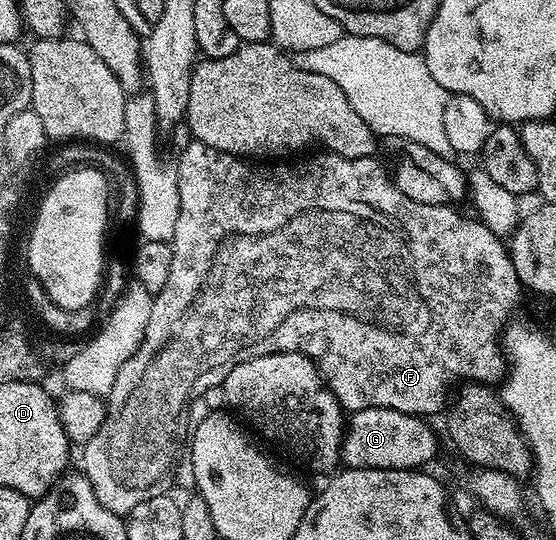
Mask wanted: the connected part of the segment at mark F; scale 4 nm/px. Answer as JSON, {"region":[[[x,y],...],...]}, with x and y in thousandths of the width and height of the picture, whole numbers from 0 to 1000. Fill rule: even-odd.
{"region":[[[342,257],[342,259],[340,259],[340,261],[338,261],[338,265],[340,265],[340,269],[336,269],[336,270],[335,270],[335,274],[333,274],[333,276],[329,276],[329,278],[327,278],[327,281],[326,281],[326,291],[322,291],[322,293],[320,293],[320,296],[318,296],[318,304],[317,304],[317,302],[315,302],[315,317],[317,317],[317,320],[318,320],[318,330],[320,330],[320,348],[322,348],[322,404],[320,404],[320,411],[318,411],[318,413],[317,413],[317,417],[315,417],[315,430],[313,430],[313,437],[311,437],[311,443],[309,443],[309,446],[308,446],[308,454],[309,454],[309,463],[311,463],[311,469],[309,469],[309,470],[308,470],[308,504],[306,504],[306,507],[304,507],[304,509],[302,509],[302,517],[300,517],[300,526],[299,526],[299,530],[295,530],[295,533],[293,533],[293,537],[288,537],[288,539],[286,539],[286,543],[282,543],[282,546],[277,546],[277,550],[275,550],[275,565],[273,565],[273,567],[272,567],[272,596],[264,596],[264,611],[263,611],[263,613],[261,613],[261,624],[259,624],[259,626],[257,626],[257,633],[255,633],[255,635],[254,635],[254,639],[252,639],[252,641],[250,641],[250,648],[243,648],[243,656],[236,656],[236,663],[228,663],[228,670],[221,670],[221,685],[214,685],[214,700],[207,700],[207,715],[205,715],[205,717],[203,717],[203,720],[201,720],[201,722],[198,722],[198,726],[196,726],[196,731],[194,731],[194,735],[192,735],[192,761],[191,761],[191,767],[189,767],[189,772],[187,772],[187,774],[185,774],[185,789],[178,789],[178,796],[171,796],[171,811],[164,811],[164,813],[162,813],[162,815],[158,815],[158,819],[155,819],[155,822],[151,822],[151,824],[149,824],[149,828],[147,828],[147,830],[146,830],[146,831],[144,831],[144,837],[146,837],[146,859],[142,859],[142,867],[144,867],[144,872],[147,872],[147,874],[151,874],[151,878],[153,878],[153,883],[155,883],[155,885],[156,885],[156,887],[158,887],[158,889],[160,889],[160,891],[162,891],[162,893],[164,893],[164,900],[165,900],[165,902],[167,902],[167,906],[169,906],[169,907],[171,907],[171,922],[178,922],[178,930],[185,930],[185,937],[192,937],[192,944],[200,944],[200,946],[201,946],[201,948],[203,948],[203,950],[207,950],[207,954],[209,954],[209,956],[214,956],[214,957],[219,957],[219,959],[225,959],[225,957],[230,957],[230,952],[232,952],[232,948],[234,948],[234,946],[236,946],[236,944],[243,944],[243,937],[250,937],[250,930],[264,930],[264,922],[279,922],[279,920],[281,920],[281,919],[295,919],[295,917],[299,917],[299,913],[302,913],[302,911],[304,911],[304,909],[306,909],[306,906],[304,906],[304,893],[306,893],[306,900],[308,900],[308,891],[309,891],[309,889],[311,889],[311,887],[313,887],[313,881],[315,881],[315,869],[317,869],[317,865],[318,865],[318,861],[320,861],[320,857],[322,857],[322,854],[324,854],[324,852],[326,852],[326,850],[327,850],[327,844],[329,844],[329,839],[331,839],[331,837],[333,837],[333,835],[335,835],[335,830],[336,830],[336,817],[338,817],[338,815],[340,815],[340,813],[342,813],[342,807],[344,807],[344,802],[342,802],[342,800],[340,800],[340,796],[338,796],[338,789],[336,789],[336,778],[338,778],[338,759],[340,759],[340,756],[342,756],[342,752],[345,752],[345,744],[347,744],[347,741],[349,741],[349,735],[353,735],[353,733],[354,733],[354,731],[356,731],[356,730],[376,730],[376,724],[379,724],[379,722],[381,722],[381,719],[390,719],[390,720],[396,720],[396,719],[397,719],[397,717],[399,717],[399,713],[403,713],[403,709],[405,709],[405,702],[406,702],[406,700],[408,700],[408,693],[415,693],[415,685],[423,685],[423,678],[430,678],[430,670],[444,670],[444,669],[446,669],[446,667],[457,667],[457,665],[459,665],[459,663],[473,663],[473,661],[475,661],[475,659],[478,659],[478,657],[480,657],[480,656],[495,656],[495,654],[496,654],[496,652],[531,652],[531,650],[538,650],[538,652],[547,652],[547,654],[549,654],[549,657],[550,657],[550,659],[556,659],[556,661],[559,661],[559,663],[561,663],[561,665],[563,665],[563,669],[567,669],[567,672],[568,672],[568,676],[570,676],[570,687],[572,687],[572,689],[576,689],[576,691],[577,691],[577,694],[579,694],[579,698],[581,698],[581,704],[583,704],[583,709],[585,709],[585,711],[586,711],[586,713],[588,713],[588,719],[590,719],[590,724],[594,724],[594,726],[601,726],[601,730],[603,730],[603,731],[606,731],[606,741],[608,741],[608,744],[612,744],[612,748],[613,748],[613,754],[615,754],[615,756],[619,756],[619,757],[621,757],[621,761],[622,761],[622,765],[628,765],[628,767],[633,767],[633,765],[638,765],[638,763],[644,763],[644,761],[646,761],[646,759],[653,759],[653,757],[655,757],[655,756],[701,756],[701,757],[703,757],[703,759],[718,759],[718,761],[719,761],[719,763],[730,763],[730,765],[732,765],[732,767],[739,767],[739,769],[741,769],[741,770],[755,770],[755,772],[759,772],[759,774],[779,774],[779,769],[782,769],[782,767],[784,767],[784,763],[793,763],[793,765],[799,765],[799,763],[800,763],[800,761],[802,761],[802,756],[804,756],[804,743],[806,743],[806,741],[808,741],[808,739],[809,739],[809,733],[811,733],[811,720],[813,720],[813,719],[815,719],[815,717],[817,717],[817,715],[822,715],[822,713],[827,713],[827,711],[829,711],[829,709],[831,709],[831,707],[849,707],[849,709],[854,709],[854,711],[871,711],[871,713],[874,713],[874,715],[887,715],[887,713],[892,713],[892,711],[894,711],[894,709],[896,709],[896,707],[901,707],[901,706],[906,706],[906,702],[908,702],[908,698],[910,698],[910,694],[912,694],[912,661],[910,661],[910,657],[908,657],[908,654],[906,654],[906,650],[905,650],[905,637],[903,637],[903,631],[901,631],[901,628],[903,628],[903,622],[905,622],[905,617],[906,617],[906,613],[908,613],[908,604],[910,604],[910,600],[914,600],[914,598],[915,598],[915,594],[917,594],[917,593],[921,593],[921,591],[924,591],[924,585],[926,585],[926,580],[928,580],[928,578],[923,578],[923,576],[926,576],[926,574],[928,574],[928,570],[930,570],[930,569],[933,569],[933,567],[935,567],[935,563],[937,563],[937,546],[941,546],[941,535],[939,535],[939,530],[937,530],[937,517],[935,517],[935,515],[933,515],[933,507],[926,507],[926,493],[924,493],[924,491],[923,491],[923,480],[919,480],[919,478],[917,478],[917,474],[915,474],[915,461],[914,461],[914,457],[912,457],[912,456],[910,456],[910,450],[908,450],[908,448],[906,448],[906,446],[905,446],[905,444],[903,444],[903,439],[897,439],[897,437],[894,437],[894,435],[892,435],[892,433],[890,433],[890,431],[888,431],[888,430],[887,430],[887,428],[885,428],[885,426],[881,426],[881,424],[879,424],[879,420],[876,420],[876,419],[874,419],[874,415],[867,415],[867,413],[865,413],[865,409],[863,409],[863,407],[860,407],[860,406],[856,406],[856,404],[845,404],[845,407],[835,407],[835,404],[833,404],[833,402],[829,402],[829,400],[827,400],[827,396],[826,396],[826,394],[822,394],[822,393],[820,393],[820,391],[822,391],[822,389],[824,389],[824,387],[822,387],[822,385],[820,385],[820,383],[815,383],[815,381],[809,381],[809,380],[806,380],[806,378],[791,378],[791,380],[790,380],[790,381],[768,381],[768,380],[766,380],[766,378],[763,378],[763,376],[761,376],[761,374],[739,374],[739,367],[732,367],[732,359],[725,359],[725,352],[718,352],[718,344],[710,344],[710,337],[709,337],[709,335],[707,335],[707,330],[705,330],[705,324],[703,324],[703,319],[701,319],[701,313],[700,313],[700,311],[698,311],[698,309],[694,309],[694,306],[692,306],[692,304],[691,304],[691,302],[687,302],[687,304],[689,304],[689,306],[685,306],[685,304],[683,304],[683,300],[682,300],[682,298],[683,298],[683,294],[680,294],[680,291],[678,291],[678,289],[662,289],[662,291],[660,291],[660,293],[638,293],[638,294],[637,294],[637,296],[633,296],[633,294],[631,294],[631,293],[617,293],[617,291],[615,291],[615,289],[603,289],[603,287],[597,287],[597,285],[570,285],[570,291],[567,291],[567,293],[565,293],[565,296],[541,296],[541,298],[538,298],[538,300],[536,300],[536,304],[520,304],[520,302],[527,302],[527,300],[498,300],[498,302],[491,302],[491,300],[442,300],[442,298],[441,298],[441,296],[439,296],[439,294],[435,294],[435,291],[432,291],[432,289],[419,289],[419,287],[417,287],[417,285],[414,285],[414,283],[412,283],[412,281],[403,281],[403,280],[401,280],[401,278],[387,278],[387,270],[372,270],[372,269],[371,269],[371,267],[367,267],[367,265],[365,265],[365,263],[358,263],[358,261],[356,261],[356,259],[351,259],[351,257]],[[577,578],[621,578],[621,585],[635,585],[635,607],[577,607],[577,600],[585,600],[585,593],[577,593]]]}

